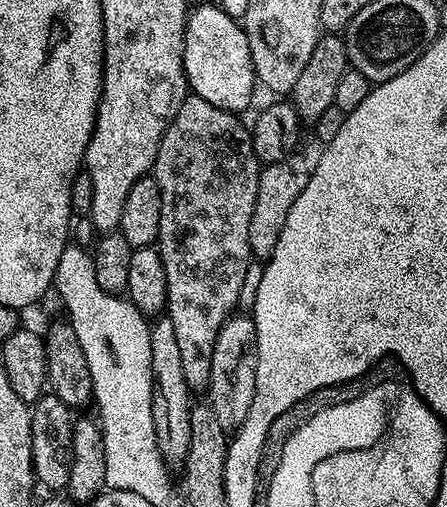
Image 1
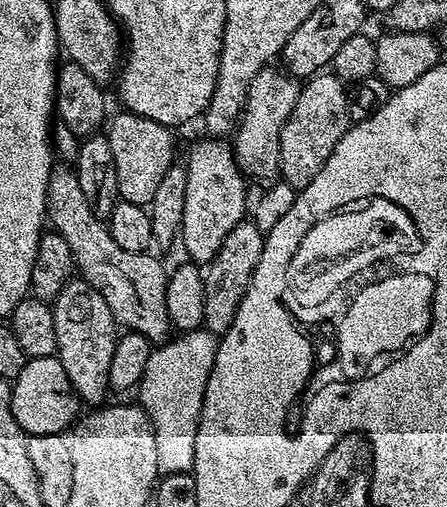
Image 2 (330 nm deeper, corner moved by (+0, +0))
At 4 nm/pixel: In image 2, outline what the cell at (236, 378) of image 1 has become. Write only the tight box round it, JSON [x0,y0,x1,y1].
[203,218,265,334]

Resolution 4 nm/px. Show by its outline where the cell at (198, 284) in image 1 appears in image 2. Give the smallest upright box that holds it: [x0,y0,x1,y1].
[178,138,250,266]

